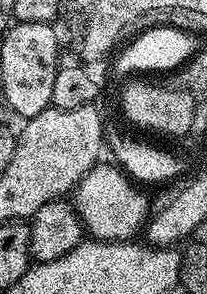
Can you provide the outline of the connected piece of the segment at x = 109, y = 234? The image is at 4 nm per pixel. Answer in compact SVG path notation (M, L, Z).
M99 161L72 192L75 213L82 218L87 236L107 241L130 241L148 222L150 199L143 188L113 162Z

